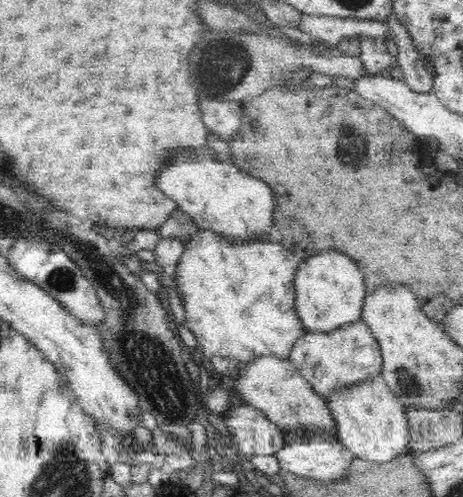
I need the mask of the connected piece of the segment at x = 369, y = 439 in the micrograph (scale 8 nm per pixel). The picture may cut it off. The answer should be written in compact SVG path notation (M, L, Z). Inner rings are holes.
M382 375L335 392L328 399L328 403L338 424L334 439L347 446L356 457L385 463L410 451L411 431L406 407L399 397L391 392Z

